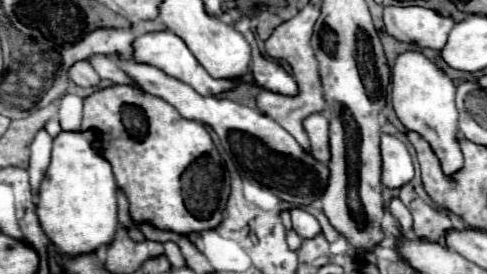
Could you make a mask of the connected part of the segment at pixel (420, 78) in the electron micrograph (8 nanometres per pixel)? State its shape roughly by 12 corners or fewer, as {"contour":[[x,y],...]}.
{"contour":[[418,50],[392,68],[392,104],[446,174],[462,168],[454,82]]}

